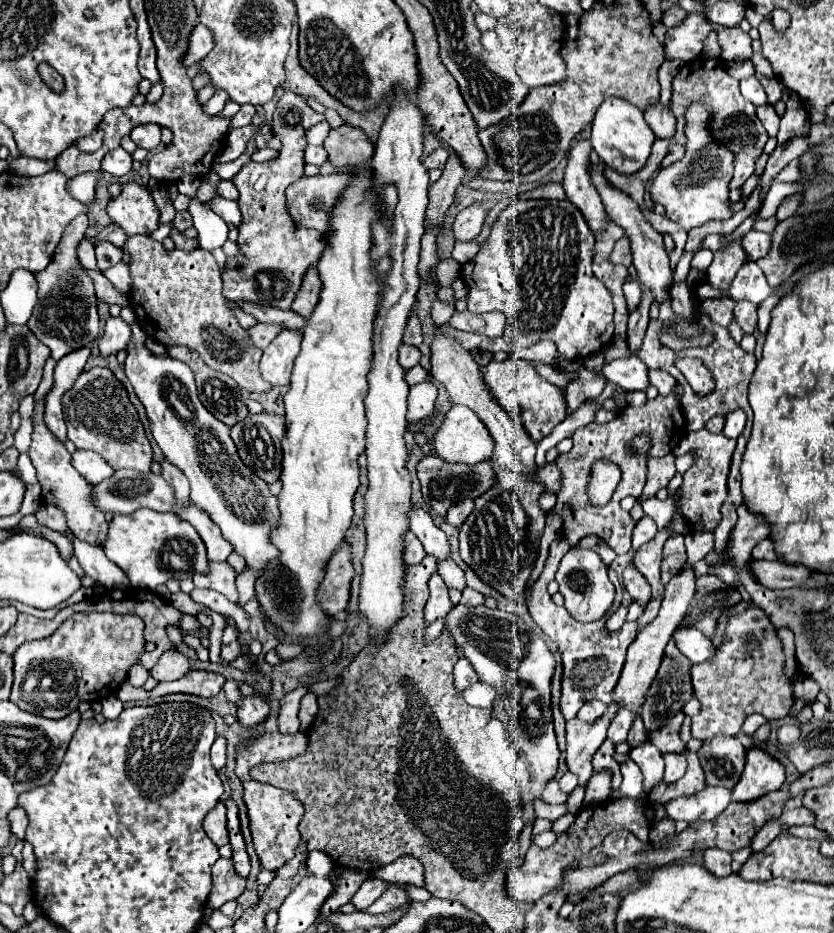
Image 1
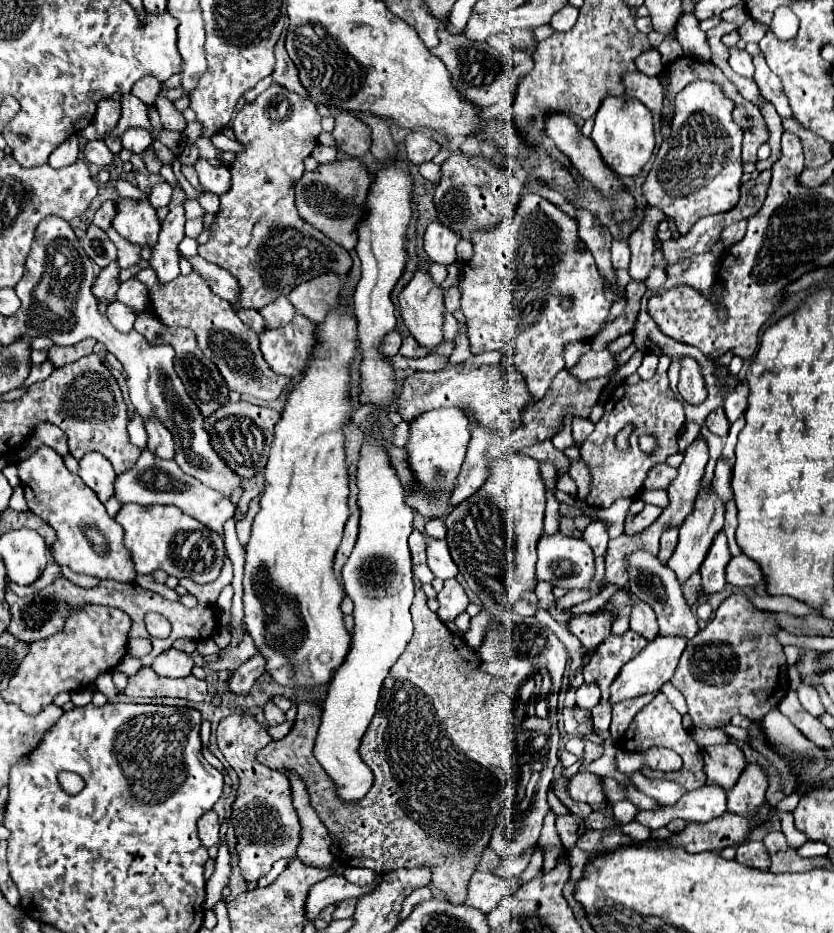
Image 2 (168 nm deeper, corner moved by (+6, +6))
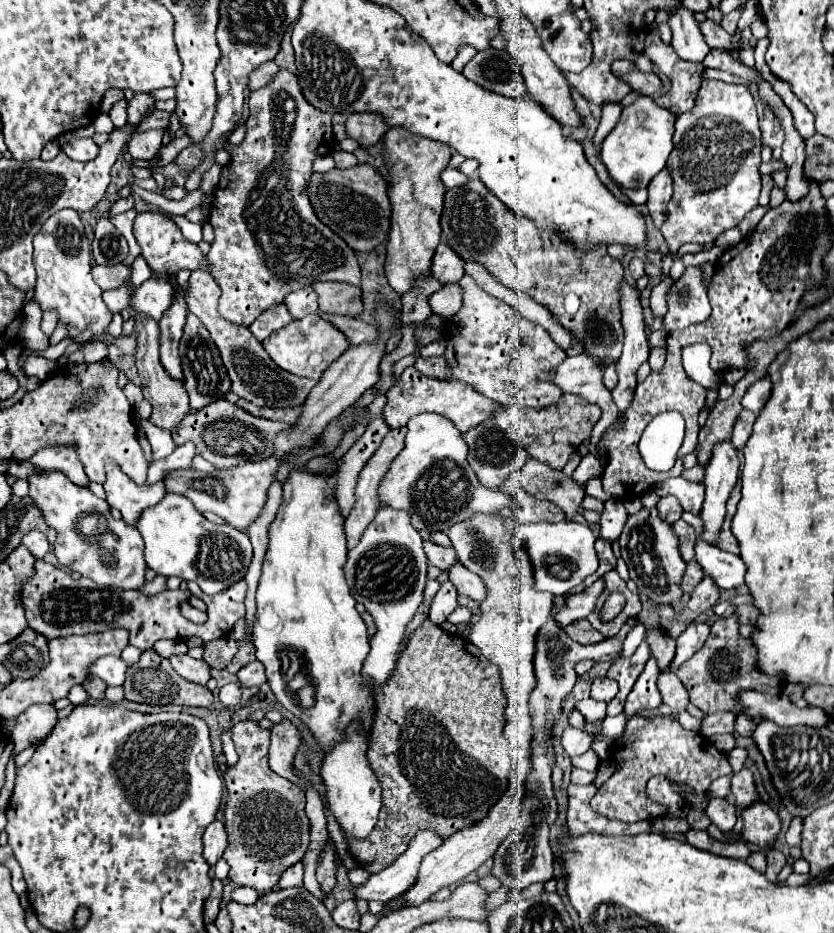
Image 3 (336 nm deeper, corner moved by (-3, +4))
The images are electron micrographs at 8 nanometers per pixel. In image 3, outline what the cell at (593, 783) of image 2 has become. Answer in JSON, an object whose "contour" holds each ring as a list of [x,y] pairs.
{"contour":[[[671,716],[627,720],[623,736],[615,740],[613,746],[619,768],[605,784],[599,786],[591,802],[591,808],[609,820],[637,822],[663,816],[663,808],[651,802],[645,794],[647,780],[657,774],[671,774],[671,780],[689,782],[693,788],[697,788],[697,792],[705,792],[715,778],[733,772],[723,752],[719,752],[705,736],[693,730],[685,730],[679,720]]]}

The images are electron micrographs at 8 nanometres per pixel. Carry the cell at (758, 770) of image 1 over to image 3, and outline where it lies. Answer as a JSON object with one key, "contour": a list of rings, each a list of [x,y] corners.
{"contour":[[[757,800],[749,808],[743,808],[741,818],[743,818],[743,840],[753,842],[757,846],[771,844],[781,830],[779,814],[763,800]]]}

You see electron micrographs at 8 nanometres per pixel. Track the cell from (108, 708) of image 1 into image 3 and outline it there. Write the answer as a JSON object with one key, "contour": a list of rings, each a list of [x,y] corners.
{"contour":[[[105,656],[103,660],[97,660],[97,664],[93,664],[91,668],[91,674],[101,678],[107,686],[121,686],[125,682],[125,672],[127,666],[117,656]]]}

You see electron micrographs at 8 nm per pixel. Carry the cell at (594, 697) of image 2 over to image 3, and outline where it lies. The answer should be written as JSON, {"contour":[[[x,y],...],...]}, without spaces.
{"contour":[[[595,678],[593,686],[591,686],[591,698],[595,700],[603,700],[603,702],[611,702],[617,694],[617,682],[609,680],[609,678]]]}

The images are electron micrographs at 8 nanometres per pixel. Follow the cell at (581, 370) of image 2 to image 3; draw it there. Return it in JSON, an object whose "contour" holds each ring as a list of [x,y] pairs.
{"contour":[[[583,352],[583,354],[579,354],[579,356],[567,358],[567,360],[561,364],[561,368],[557,368],[557,370],[553,370],[553,372],[541,374],[541,380],[553,380],[559,388],[563,388],[563,392],[577,394],[577,396],[585,398],[587,402],[593,402],[593,404],[597,404],[597,406],[601,408],[603,416],[601,416],[601,420],[595,424],[595,428],[593,428],[593,432],[591,432],[589,445],[589,452],[597,457],[601,464],[605,464],[605,460],[596,450],[597,440],[603,436],[605,428],[609,428],[609,424],[611,424],[613,420],[617,420],[617,416],[619,416],[619,410],[617,410],[617,406],[613,404],[611,394],[609,394],[609,390],[607,390],[605,384],[603,384],[603,372],[605,372],[603,360],[599,360],[599,358],[595,358],[595,356],[587,354],[587,352]]]}

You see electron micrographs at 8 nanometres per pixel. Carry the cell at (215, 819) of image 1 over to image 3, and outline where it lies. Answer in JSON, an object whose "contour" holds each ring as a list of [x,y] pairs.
{"contour":[[[215,820],[215,822],[211,822],[211,824],[205,828],[203,844],[205,844],[203,856],[205,856],[205,860],[213,866],[213,864],[223,856],[223,852],[225,852],[225,848],[227,848],[227,832],[225,832],[223,822]]]}

